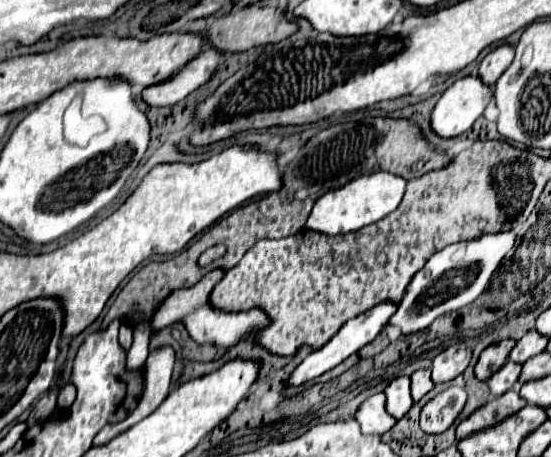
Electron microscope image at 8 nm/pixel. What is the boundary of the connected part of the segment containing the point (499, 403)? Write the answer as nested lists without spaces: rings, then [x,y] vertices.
[[[508,390],[506,394],[486,402],[476,412],[472,412],[466,420],[462,420],[456,428],[456,438],[462,440],[462,436],[470,436],[470,432],[478,432],[478,428],[488,428],[490,424],[496,424],[498,420],[512,416],[524,406],[526,406],[526,400],[522,400],[518,392]]]

